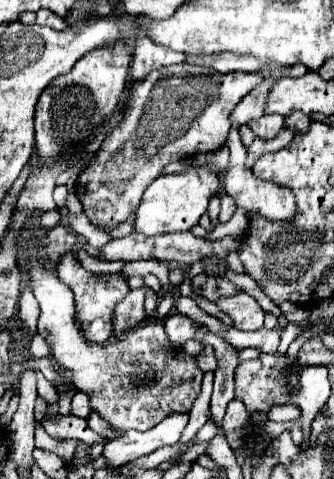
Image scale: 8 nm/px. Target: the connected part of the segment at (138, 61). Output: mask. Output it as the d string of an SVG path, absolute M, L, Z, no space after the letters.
M143 31L135 33L135 51L133 51L133 67L131 67L131 81L145 79L151 71L161 69L173 63L185 63L187 55L179 51L171 51L171 47L159 47L151 43Z

